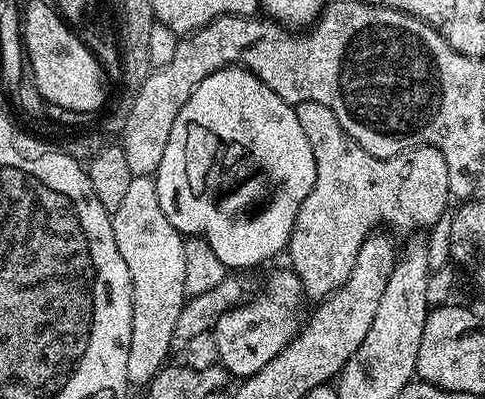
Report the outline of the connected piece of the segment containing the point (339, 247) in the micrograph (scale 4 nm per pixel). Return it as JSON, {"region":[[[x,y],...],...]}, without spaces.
{"region":[[[301,102],[295,106],[295,111],[297,112],[297,121],[301,123],[305,136],[309,136],[309,148],[313,148],[313,160],[317,164],[317,176],[313,184],[313,192],[309,192],[309,196],[305,196],[305,204],[301,204],[301,208],[297,212],[297,220],[293,224],[293,232],[291,239],[287,241],[285,254],[286,257],[291,257],[290,269],[294,270],[295,275],[299,277],[304,295],[308,299],[322,300],[328,298],[337,288],[341,288],[341,284],[345,284],[345,280],[349,280],[349,272],[353,272],[353,263],[357,260],[357,252],[361,252],[361,244],[365,244],[365,240],[371,234],[376,233],[380,228],[386,228],[391,232],[400,230],[403,234],[411,234],[414,230],[427,230],[430,226],[437,225],[442,220],[443,213],[445,213],[445,218],[448,213],[447,202],[452,201],[451,189],[449,188],[449,168],[445,168],[445,156],[441,156],[441,152],[432,146],[412,146],[409,152],[398,154],[392,158],[378,158],[369,152],[365,152],[365,148],[361,148],[361,144],[354,142],[345,132],[345,128],[341,128],[337,116],[333,116],[333,112],[329,112],[329,108],[325,108],[325,104]]]}

